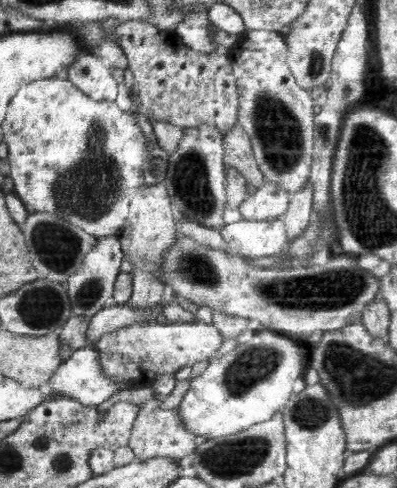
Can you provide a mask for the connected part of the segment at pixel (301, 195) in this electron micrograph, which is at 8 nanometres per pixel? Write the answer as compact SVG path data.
M308 182L291 195L291 202L282 215L288 242L293 241L308 228L312 213L312 185Z

